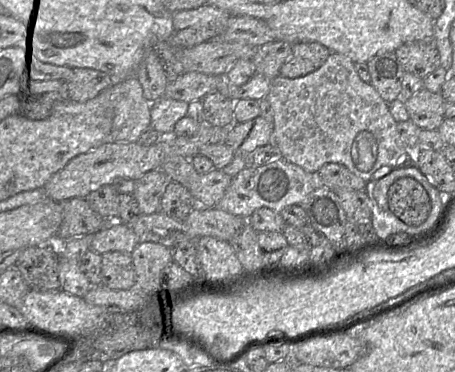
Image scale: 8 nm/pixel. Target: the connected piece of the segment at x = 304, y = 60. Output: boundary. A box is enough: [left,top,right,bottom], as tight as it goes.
[279,42,331,79]

